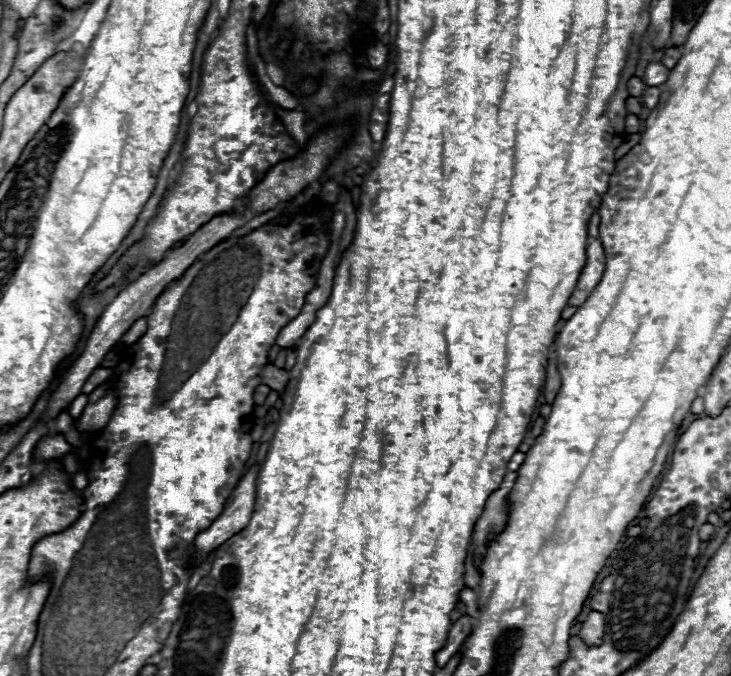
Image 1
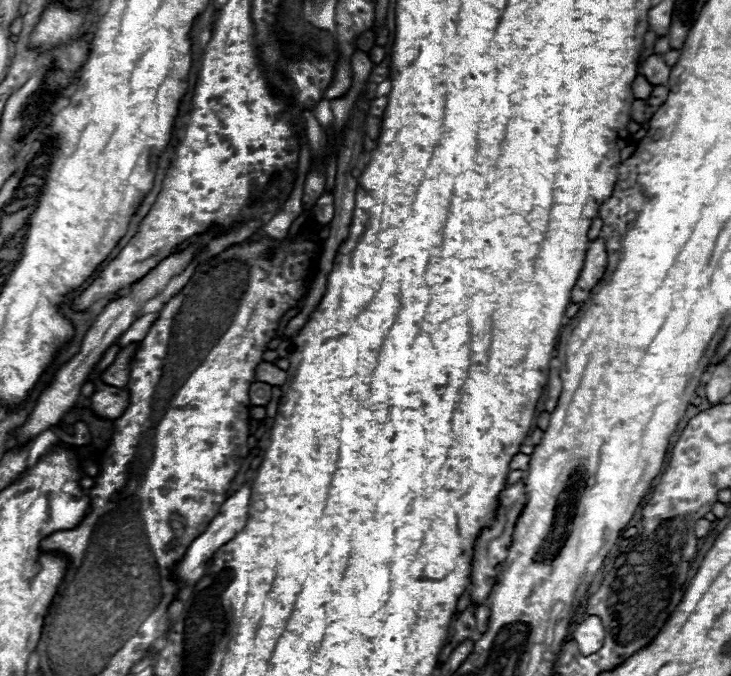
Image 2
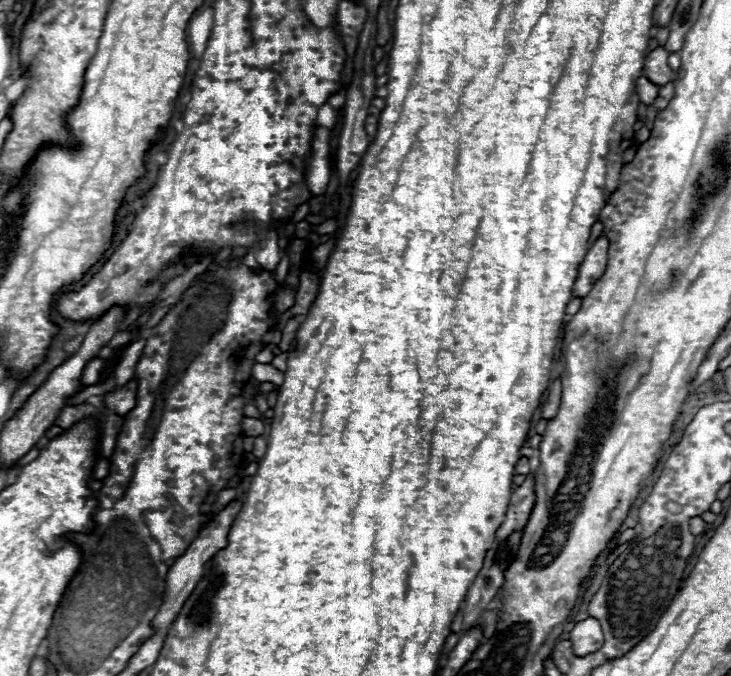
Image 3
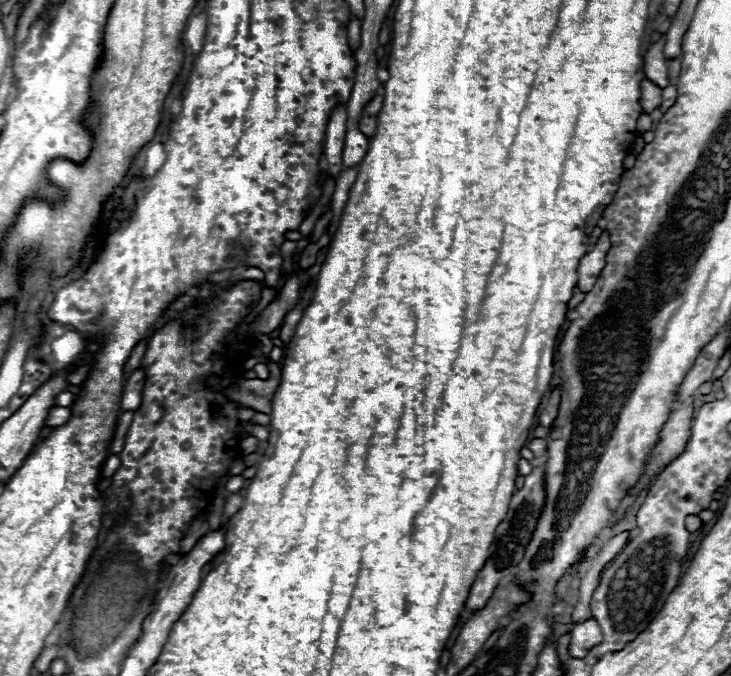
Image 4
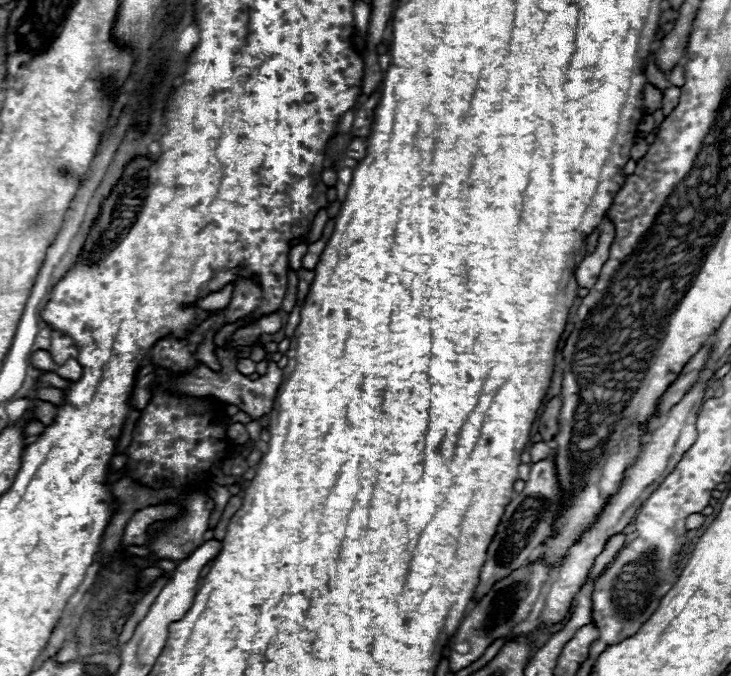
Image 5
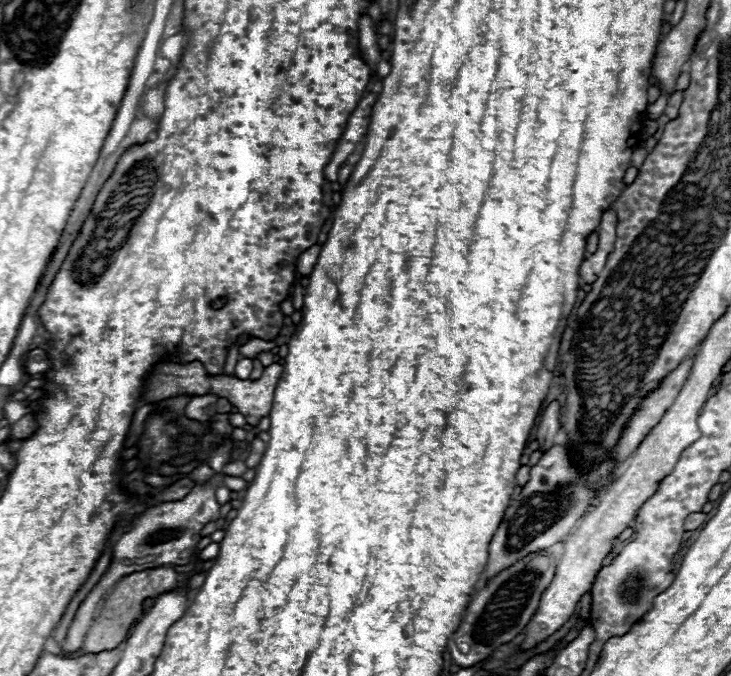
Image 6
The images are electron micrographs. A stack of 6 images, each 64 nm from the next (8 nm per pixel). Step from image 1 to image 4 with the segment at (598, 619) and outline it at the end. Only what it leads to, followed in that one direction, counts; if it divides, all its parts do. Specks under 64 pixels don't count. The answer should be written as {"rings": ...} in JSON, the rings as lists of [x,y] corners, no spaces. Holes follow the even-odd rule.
{"rings":[[[590,618],[588,622],[576,624],[572,628],[570,636],[572,638],[570,638],[568,652],[570,652],[572,658],[584,658],[592,646],[602,642],[602,632],[600,632],[600,626],[594,618]]]}

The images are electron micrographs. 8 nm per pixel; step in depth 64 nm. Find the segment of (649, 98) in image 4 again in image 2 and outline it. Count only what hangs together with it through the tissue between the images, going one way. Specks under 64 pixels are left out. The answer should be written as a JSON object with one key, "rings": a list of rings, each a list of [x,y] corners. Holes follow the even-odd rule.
{"rings":[[[638,74],[636,80],[634,80],[632,90],[634,90],[634,96],[636,96],[636,98],[640,98],[640,100],[648,100],[650,94],[652,94],[652,90],[654,90],[654,86],[652,86],[642,74]]]}

